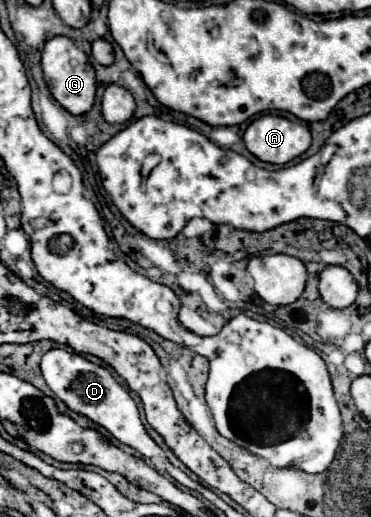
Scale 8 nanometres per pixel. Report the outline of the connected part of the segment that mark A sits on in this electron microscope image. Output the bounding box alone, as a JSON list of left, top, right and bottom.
[243,114,311,164]

